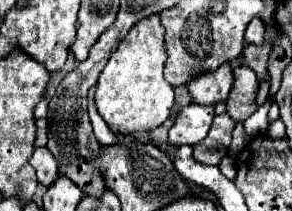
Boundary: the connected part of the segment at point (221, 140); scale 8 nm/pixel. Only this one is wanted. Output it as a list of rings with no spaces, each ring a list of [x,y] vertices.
[[[229,114],[215,116],[213,126],[211,126],[207,138],[203,142],[199,142],[199,144],[193,146],[193,158],[199,164],[217,166],[221,162],[221,158],[229,150],[233,128],[235,128],[235,120],[231,120]]]

